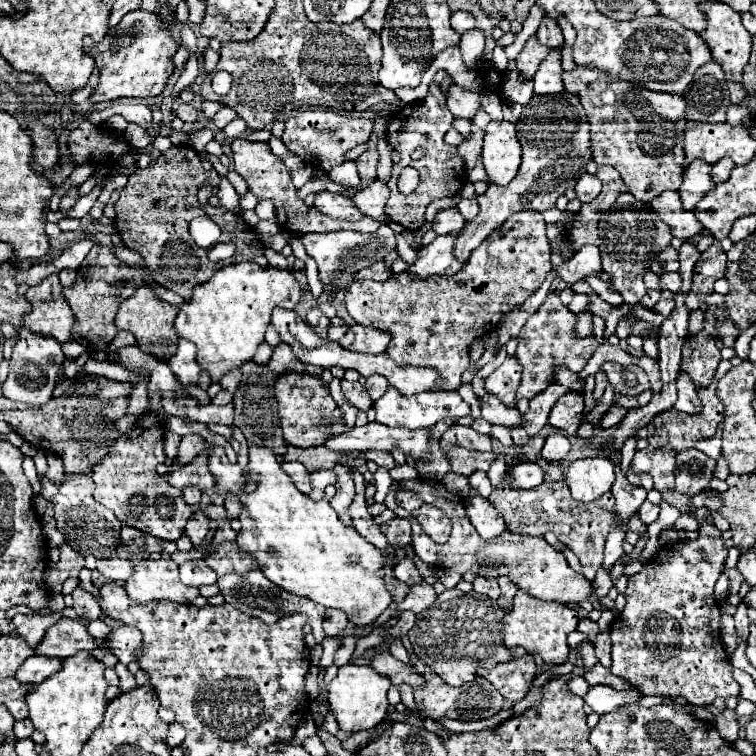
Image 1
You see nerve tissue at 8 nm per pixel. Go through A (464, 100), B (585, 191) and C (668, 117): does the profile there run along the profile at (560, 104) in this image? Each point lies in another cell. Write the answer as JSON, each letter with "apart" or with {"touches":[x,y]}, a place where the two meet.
{"A":"apart","B":{"touches":[577,179]},"C":{"touches":[586,119]}}

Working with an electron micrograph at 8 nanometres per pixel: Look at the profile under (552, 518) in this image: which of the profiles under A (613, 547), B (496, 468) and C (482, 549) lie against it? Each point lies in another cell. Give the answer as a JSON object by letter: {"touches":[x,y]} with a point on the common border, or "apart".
{"A":{"touches":[604,544]},"B":{"touches":[501,478]},"C":{"touches":[524,533]}}

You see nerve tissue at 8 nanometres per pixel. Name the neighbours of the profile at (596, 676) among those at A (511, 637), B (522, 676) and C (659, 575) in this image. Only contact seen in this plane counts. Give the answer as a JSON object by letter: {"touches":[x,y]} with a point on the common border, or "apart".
{"A":"apart","B":"apart","C":{"touches":[620,677]}}

